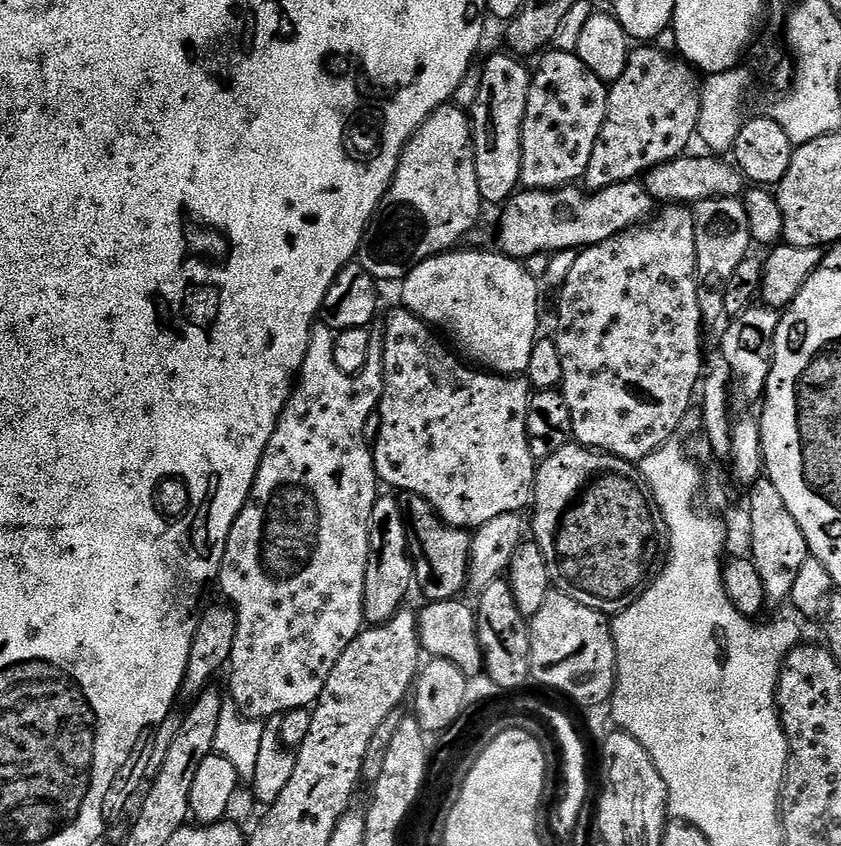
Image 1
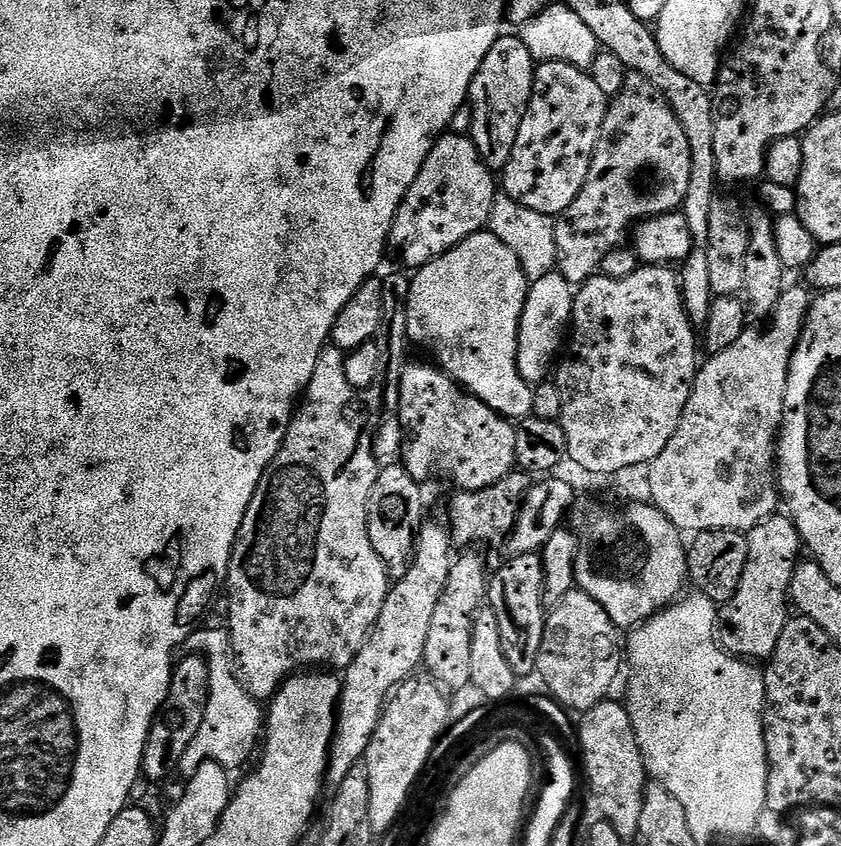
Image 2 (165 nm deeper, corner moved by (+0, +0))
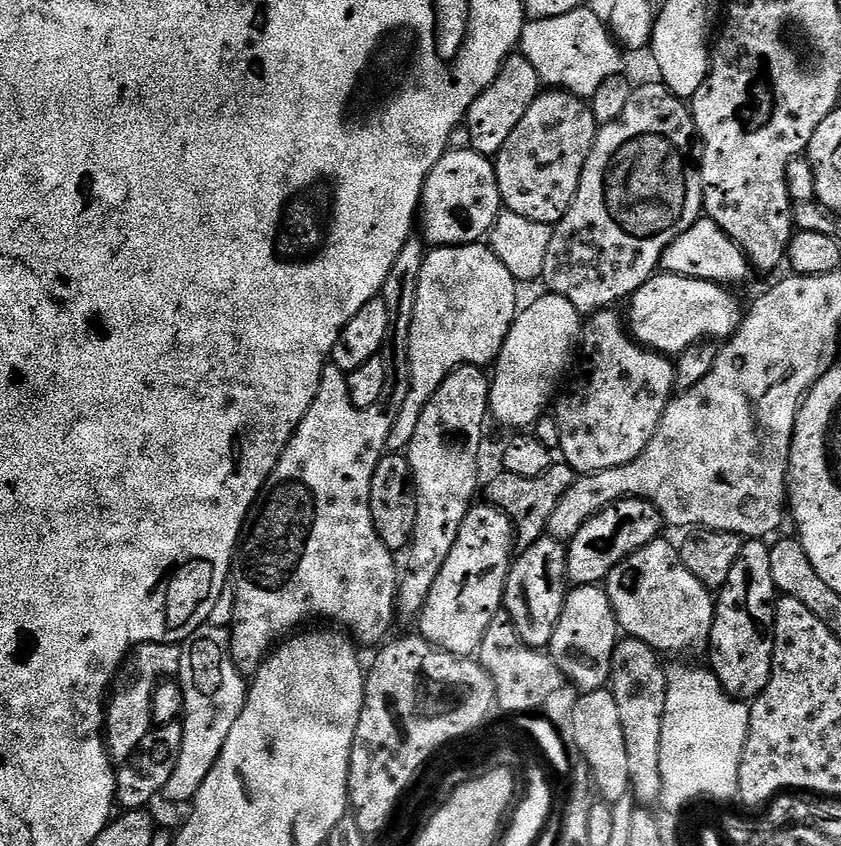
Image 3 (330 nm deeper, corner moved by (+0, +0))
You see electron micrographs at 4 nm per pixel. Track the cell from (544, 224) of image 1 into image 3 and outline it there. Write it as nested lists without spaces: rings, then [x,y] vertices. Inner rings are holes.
[[[701,218],[694,222],[694,226],[690,226],[690,230],[686,230],[686,234],[678,234],[678,238],[674,238],[674,242],[666,248],[666,254],[660,259],[659,271],[670,276],[685,276],[695,280],[705,280],[711,284],[733,286],[732,284],[740,284],[747,278],[748,272],[750,273],[750,261],[743,249],[716,223],[710,219]]]

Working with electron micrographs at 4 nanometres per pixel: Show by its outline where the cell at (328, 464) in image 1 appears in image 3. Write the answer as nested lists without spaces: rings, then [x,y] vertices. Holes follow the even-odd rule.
[[[409,238],[406,246],[402,246],[402,254],[398,254],[394,262],[394,270],[390,270],[384,283],[382,295],[386,306],[390,306],[392,323],[390,372],[394,377],[386,396],[387,403],[375,408],[356,408],[354,402],[350,402],[347,379],[337,368],[325,367],[318,394],[310,410],[306,410],[306,418],[302,418],[298,430],[294,430],[282,458],[278,458],[260,497],[254,501],[244,519],[230,573],[234,588],[236,584],[236,605],[232,608],[230,635],[232,661],[245,678],[255,676],[268,659],[269,652],[304,626],[299,624],[316,620],[319,616],[324,620],[333,620],[336,623],[333,625],[342,626],[343,631],[361,649],[379,649],[393,635],[392,623],[398,620],[396,592],[400,588],[401,573],[398,568],[396,572],[397,557],[383,544],[375,529],[374,518],[371,517],[370,490],[375,467],[385,456],[396,413],[410,390],[408,331],[414,318],[418,278],[425,255],[425,241]]]

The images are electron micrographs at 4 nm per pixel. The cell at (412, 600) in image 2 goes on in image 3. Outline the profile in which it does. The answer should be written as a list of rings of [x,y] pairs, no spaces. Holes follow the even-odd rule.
[[[463,364],[438,386],[434,398],[426,402],[422,410],[422,418],[414,430],[414,438],[410,438],[406,449],[406,457],[411,472],[412,491],[415,492],[417,516],[411,537],[406,548],[408,569],[403,569],[400,577],[400,588],[396,592],[396,610],[401,617],[419,617],[426,606],[426,598],[430,598],[430,590],[445,564],[450,550],[454,550],[454,542],[458,542],[458,530],[462,530],[462,522],[466,514],[474,506],[477,499],[476,487],[480,484],[480,447],[484,444],[484,423],[490,420],[488,395],[492,389],[490,376],[483,367],[475,364]]]

